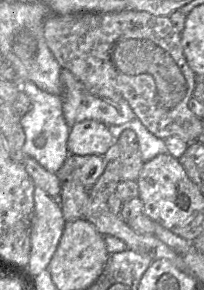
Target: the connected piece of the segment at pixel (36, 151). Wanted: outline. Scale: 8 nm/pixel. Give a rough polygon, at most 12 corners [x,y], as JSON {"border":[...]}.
{"border":[[20,81],[23,155],[55,174],[69,156],[61,95]]}

